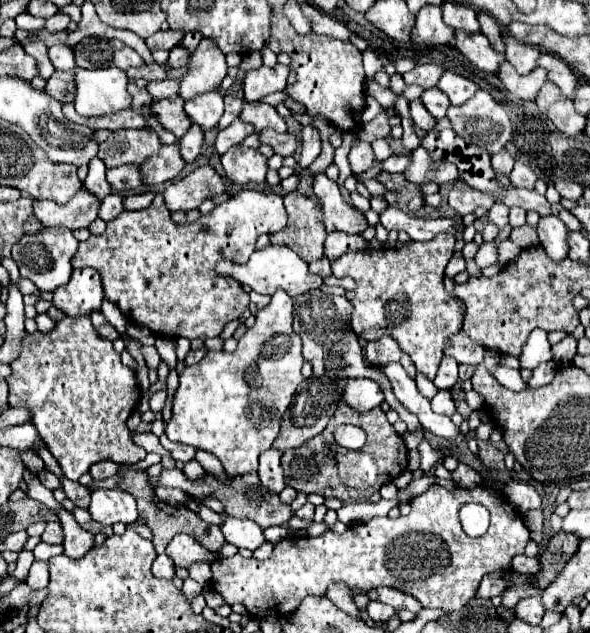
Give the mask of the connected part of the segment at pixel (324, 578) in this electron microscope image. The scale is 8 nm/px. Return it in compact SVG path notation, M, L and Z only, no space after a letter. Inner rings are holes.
M431 486L421 496L411 500L409 516L391 518L373 518L365 524L349 526L343 534L335 534L333 530L323 532L321 536L301 536L301 538L285 538L275 544L273 554L267 560L243 558L239 554L231 558L219 558L211 564L211 588L219 592L227 604L243 604L251 616L289 616L293 614L305 596L325 596L331 582L345 582L351 588L351 596L355 592L367 594L379 586L391 586L403 590L417 598L423 608L439 608L443 612L461 610L477 592L479 582L485 574L495 570L507 570L511 566L511 558L515 554L523 554L525 544L529 542L529 530L521 518L521 514L511 508L511 504L499 494L491 492L487 486L477 486L473 490L459 488L457 492L449 492L443 486ZM467 502L483 504L491 512L489 530L481 538L469 538L459 522L459 508Z

